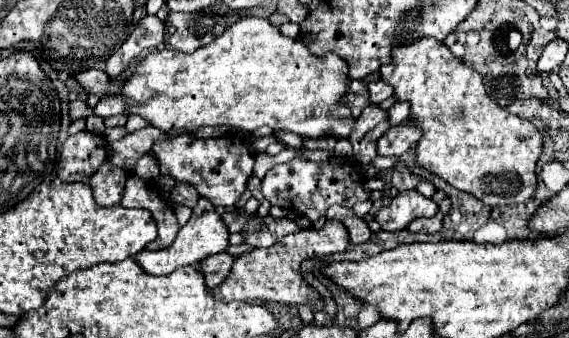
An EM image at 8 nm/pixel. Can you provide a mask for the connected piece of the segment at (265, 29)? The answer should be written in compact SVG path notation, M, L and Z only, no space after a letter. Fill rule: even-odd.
M243 17L233 23L221 37L213 39L209 45L199 47L195 53L173 53L173 51L155 51L149 53L135 73L125 81L121 95L137 101L137 107L129 107L129 113L141 115L153 127L161 131L185 129L195 131L199 127L211 125L231 125L243 131L255 131L261 125L271 127L273 131L293 131L301 137L349 137L355 129L355 119L341 99L349 91L349 65L335 53L315 57L299 39L285 37L269 19L261 17Z

